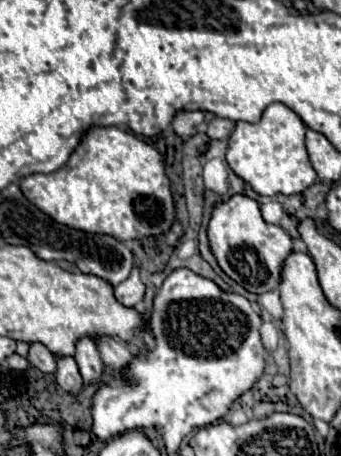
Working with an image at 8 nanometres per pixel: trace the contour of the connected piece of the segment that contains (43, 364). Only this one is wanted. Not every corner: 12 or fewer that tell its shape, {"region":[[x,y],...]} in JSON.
{"region":[[41,343],[29,349],[29,363],[43,373],[57,369],[55,355]]}

